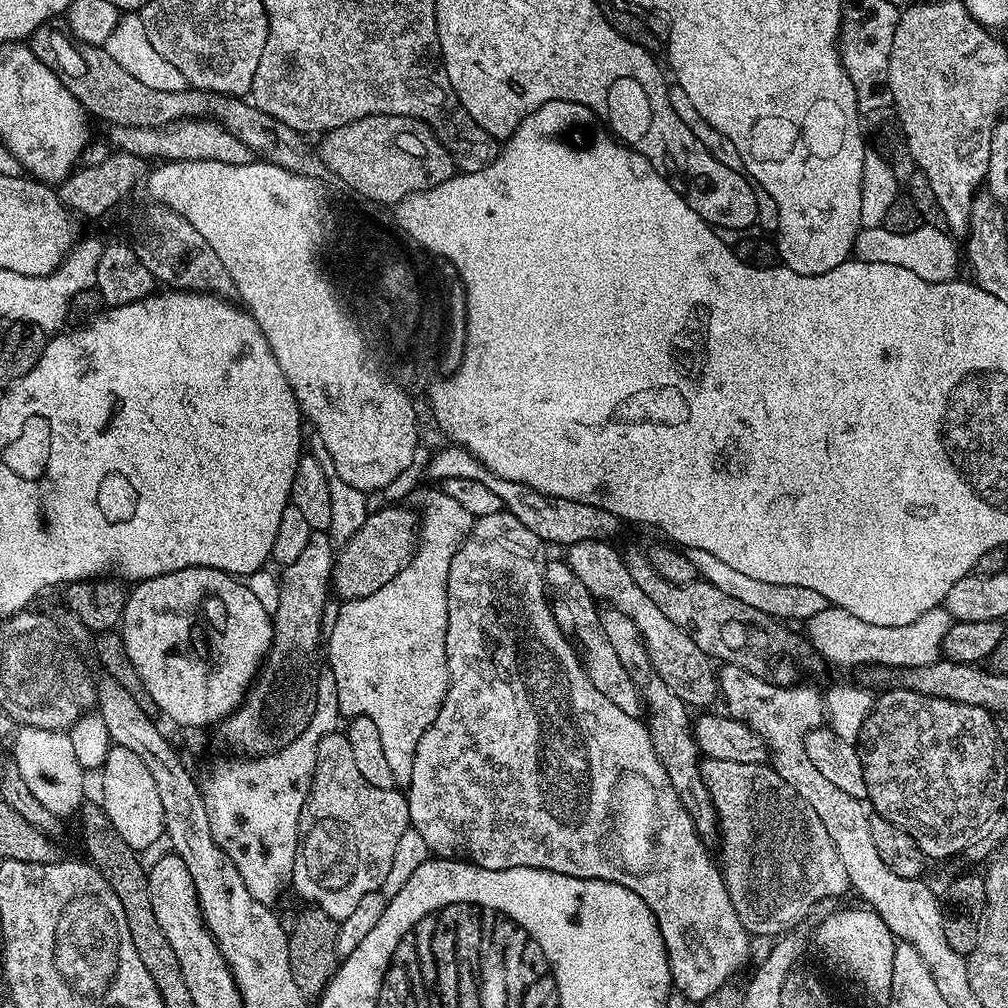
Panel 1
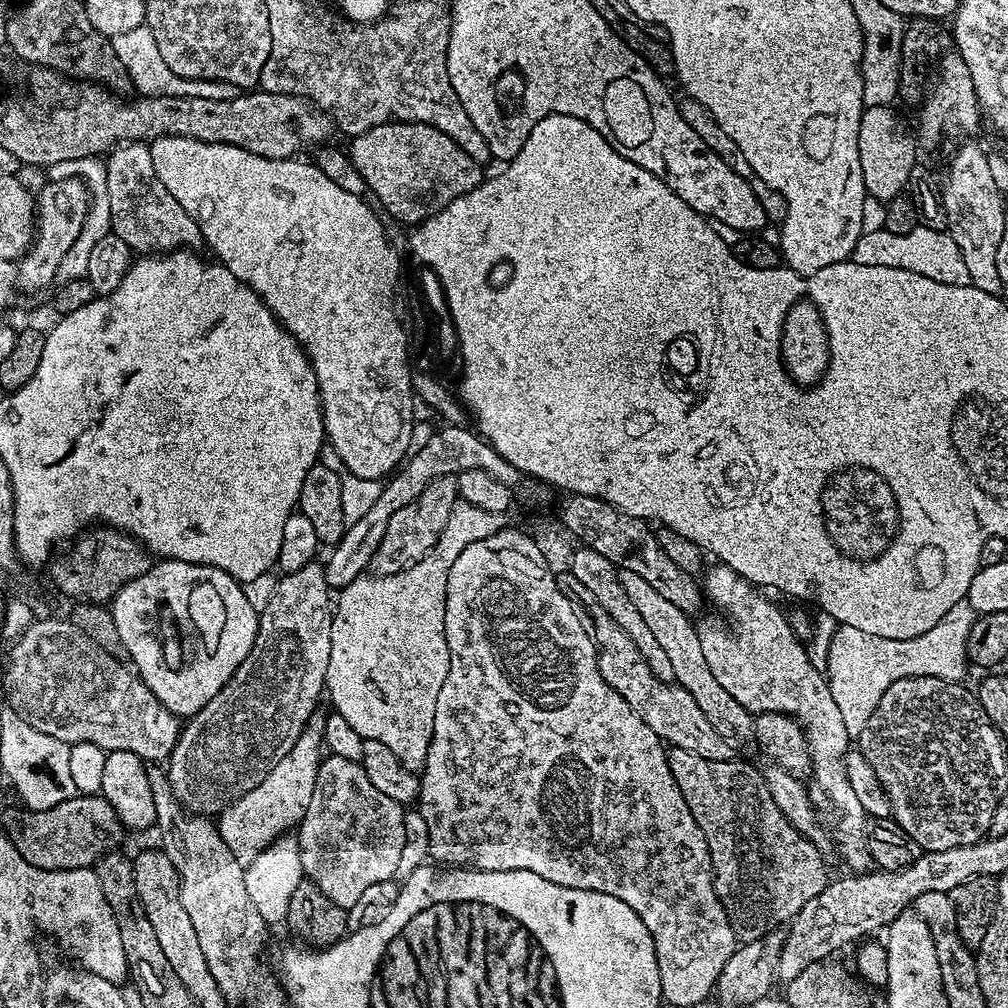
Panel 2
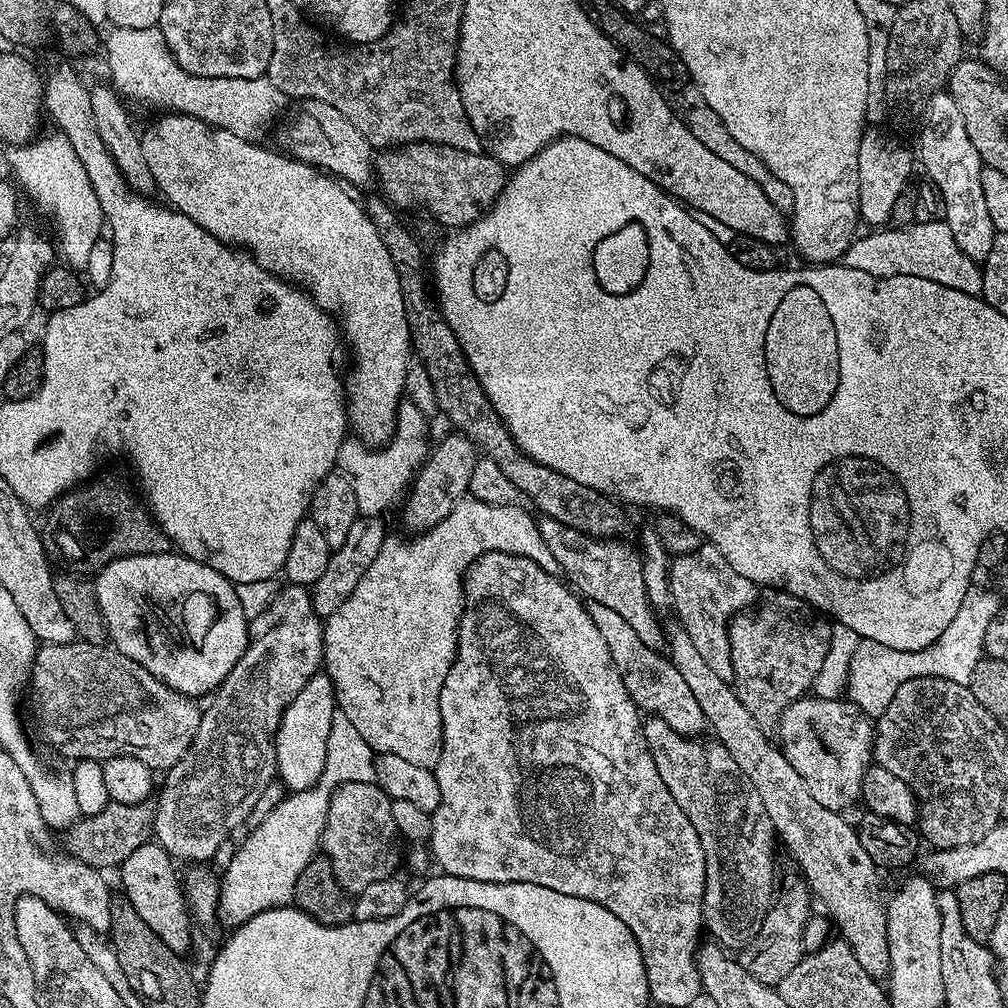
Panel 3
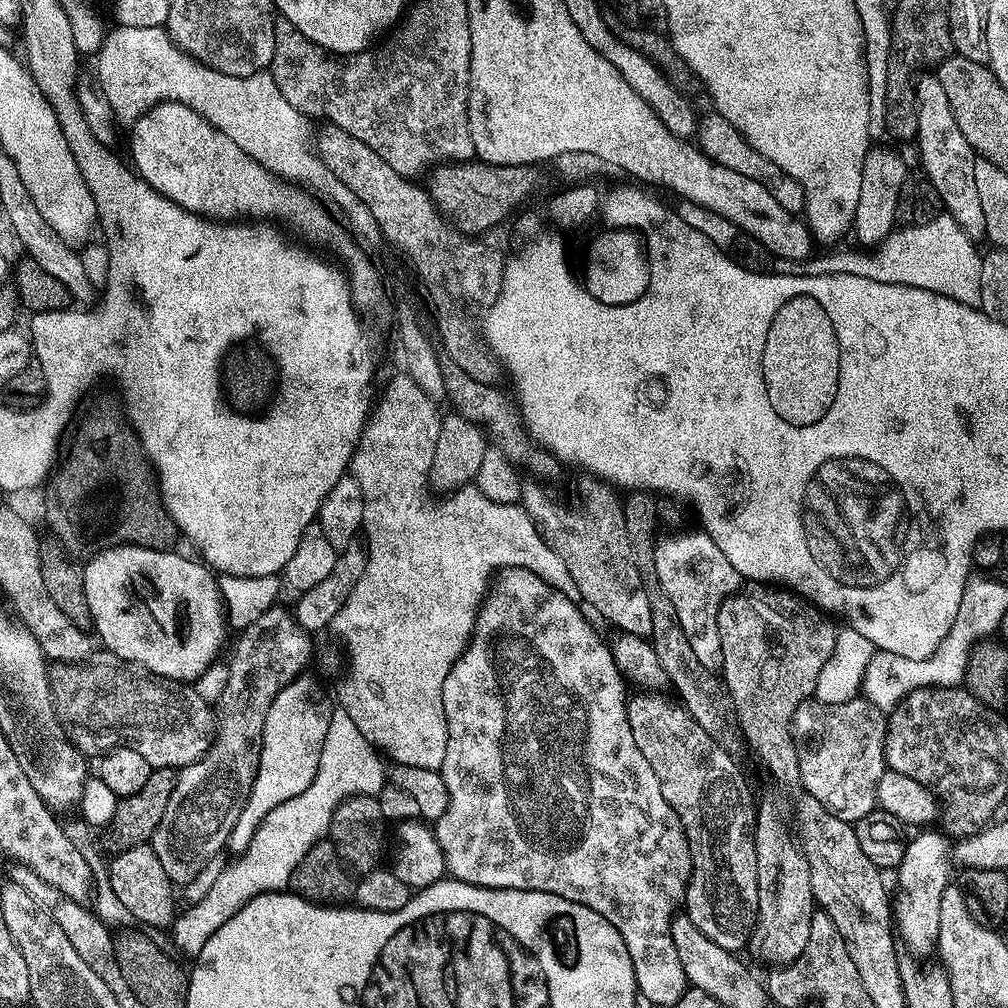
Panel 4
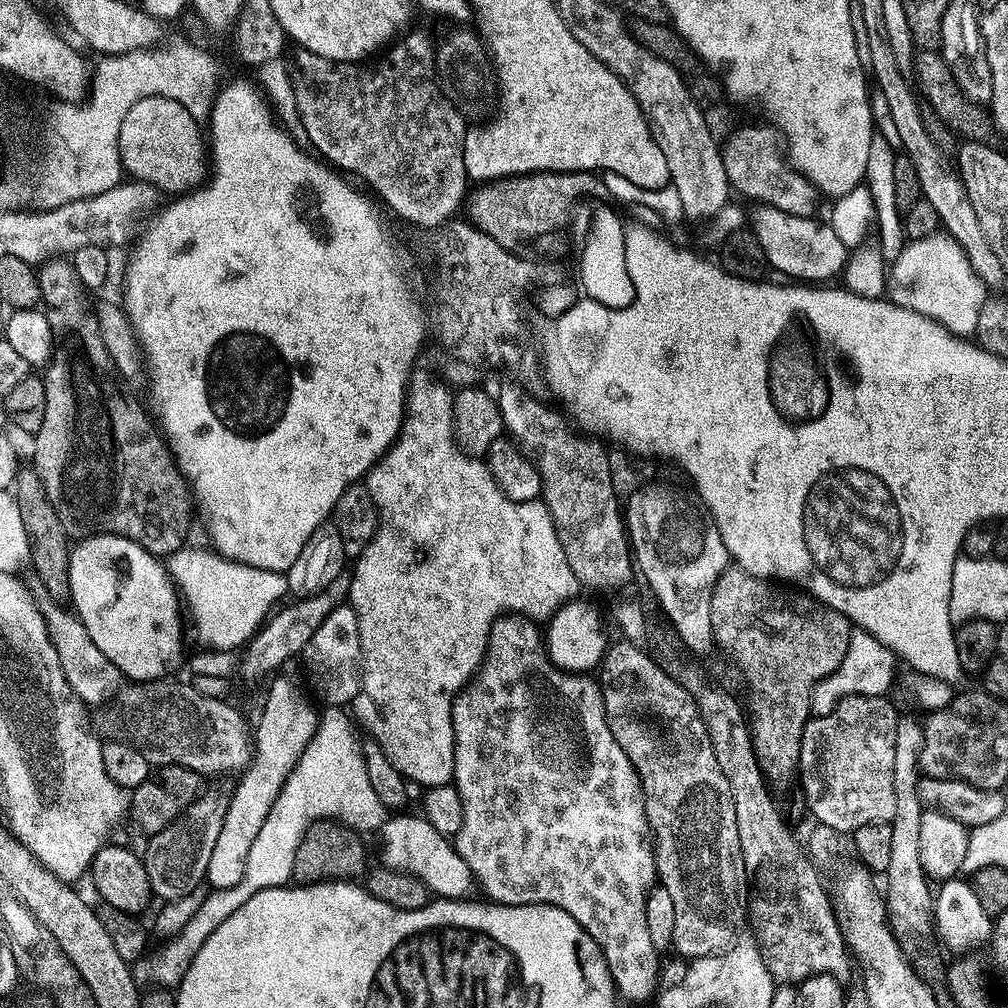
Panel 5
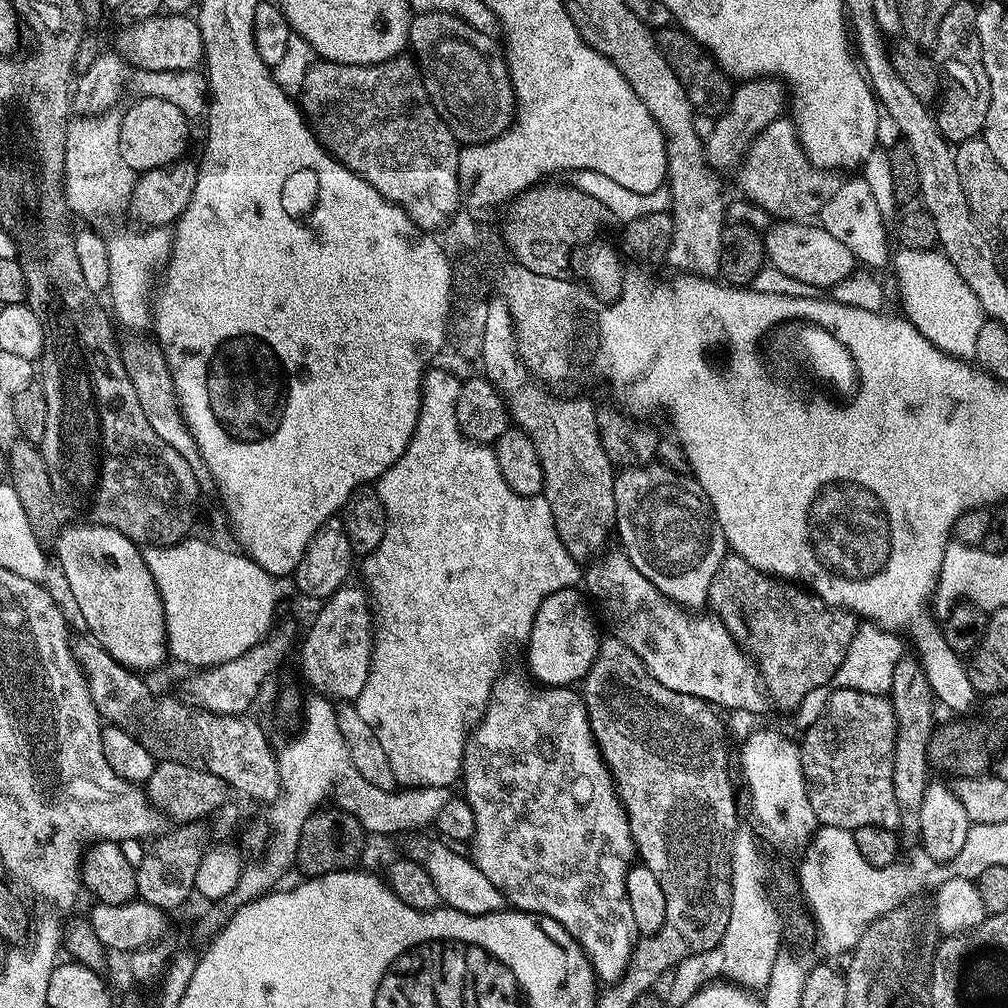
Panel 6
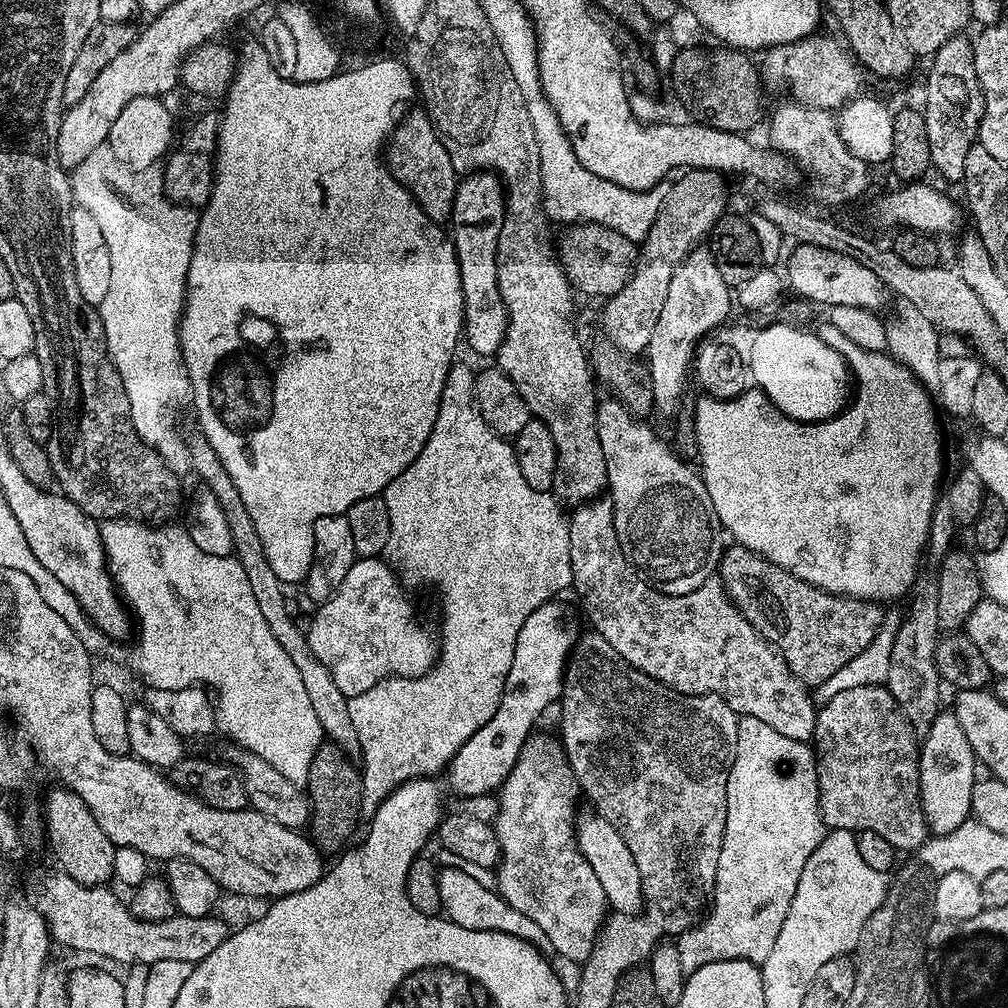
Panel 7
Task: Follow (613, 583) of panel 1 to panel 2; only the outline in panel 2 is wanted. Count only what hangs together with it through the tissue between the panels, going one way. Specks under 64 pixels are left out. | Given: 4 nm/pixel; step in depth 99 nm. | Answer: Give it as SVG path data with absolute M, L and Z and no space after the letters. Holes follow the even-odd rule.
M621 571L620 581L622 582L622 590L626 590L626 594L630 594L630 602L634 602L638 614L642 614L646 626L654 633L654 639L659 642L662 650L666 650L666 654L670 657L675 683L686 689L690 698L694 698L694 702L698 702L702 714L706 714L706 719L714 726L714 730L718 730L718 734L722 734L722 738L726 738L730 742L748 739L751 741L754 736L753 713L746 711L716 681L714 674L710 674L710 666L706 666L706 658L702 655L702 642L697 625L692 625L691 620L693 619L689 613L678 610L678 606L674 606L668 599L662 598L662 594L658 594L646 581L638 578L638 574Z

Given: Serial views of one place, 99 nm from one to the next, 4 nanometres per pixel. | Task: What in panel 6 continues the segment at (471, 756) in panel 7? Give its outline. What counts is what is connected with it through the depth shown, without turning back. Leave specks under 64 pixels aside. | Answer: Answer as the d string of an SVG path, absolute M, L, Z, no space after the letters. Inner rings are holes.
M579 587L563 588L550 594L538 608L532 627L526 633L527 671L533 681L541 680L544 686L572 686L588 675L600 653L602 636L596 633L596 624L592 621L593 609L588 609L584 600L585 593Z

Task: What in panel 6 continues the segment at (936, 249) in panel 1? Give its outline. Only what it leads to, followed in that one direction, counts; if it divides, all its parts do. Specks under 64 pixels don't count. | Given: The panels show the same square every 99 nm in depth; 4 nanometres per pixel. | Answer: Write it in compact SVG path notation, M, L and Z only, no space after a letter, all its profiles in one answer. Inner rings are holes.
M901 247L895 253L896 284L904 299L903 315L911 320L927 340L948 356L975 357L978 332L986 317L970 286L962 278L949 256L943 251L927 248Z

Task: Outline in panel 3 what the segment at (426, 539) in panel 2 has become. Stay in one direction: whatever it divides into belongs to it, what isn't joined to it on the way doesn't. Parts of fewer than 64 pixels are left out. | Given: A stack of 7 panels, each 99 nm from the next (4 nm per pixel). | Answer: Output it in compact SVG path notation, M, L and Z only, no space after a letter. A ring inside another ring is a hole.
M451 434L440 445L433 447L427 459L420 465L410 487L406 492L404 504L404 524L409 533L427 532L429 528L438 526L459 500L468 496L470 474L474 470L474 462L478 458L478 449L472 441L459 434Z

